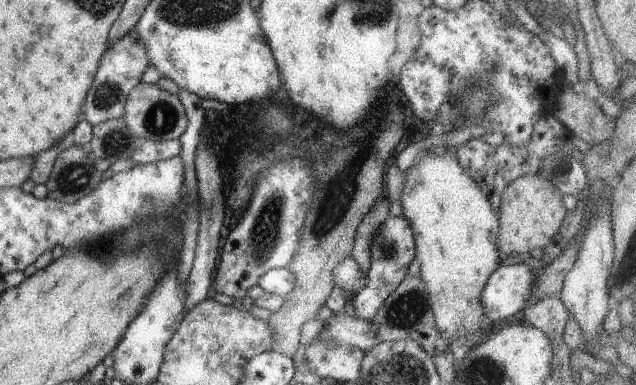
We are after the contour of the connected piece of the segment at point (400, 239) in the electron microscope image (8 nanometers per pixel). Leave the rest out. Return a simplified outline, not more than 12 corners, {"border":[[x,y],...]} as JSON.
{"border":[[388,216],[370,237],[355,317],[371,320],[416,249],[409,221]]}

